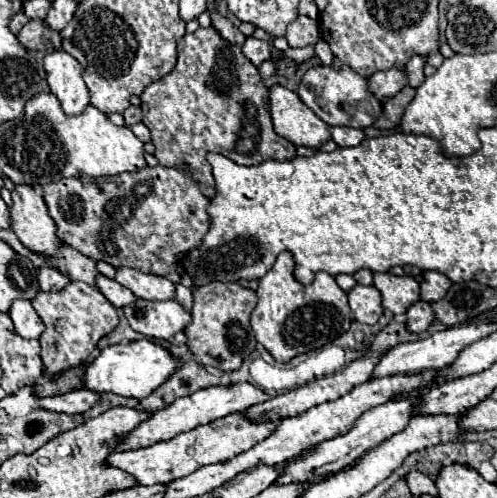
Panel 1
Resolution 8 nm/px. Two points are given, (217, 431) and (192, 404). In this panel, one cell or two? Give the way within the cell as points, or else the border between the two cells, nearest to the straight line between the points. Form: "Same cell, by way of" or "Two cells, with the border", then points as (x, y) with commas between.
Two cells, with the border (170, 439), (185, 433), (185, 431), (191, 431), (195, 427), (212, 423), (215, 419), (231, 415), (231, 413), (245, 412)

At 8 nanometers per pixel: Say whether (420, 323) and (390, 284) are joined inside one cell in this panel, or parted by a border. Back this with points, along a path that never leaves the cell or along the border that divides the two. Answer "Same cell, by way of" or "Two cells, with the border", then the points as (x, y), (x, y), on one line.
Two cells, with the border (405, 315), (406, 312), (409, 310), (409, 307), (411, 307), (413, 303), (420, 301), (420, 299)

